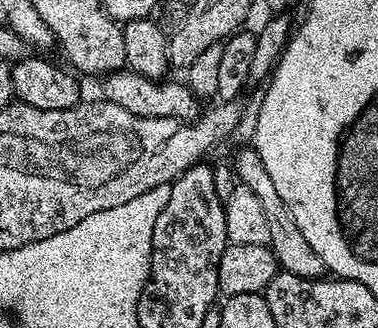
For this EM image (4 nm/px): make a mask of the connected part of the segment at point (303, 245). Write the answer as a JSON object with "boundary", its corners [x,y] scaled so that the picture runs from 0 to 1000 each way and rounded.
{"boundary":[[[656,445],[627,470],[619,521],[632,558],[672,579],[672,598],[683,604],[683,616],[693,616],[693,646],[704,665],[704,701],[709,704],[706,747],[720,759],[733,808],[749,826],[788,835],[799,848],[849,851],[862,829],[852,787],[841,787],[841,774],[831,774],[828,756],[820,753],[820,738],[799,726],[799,701],[788,701],[788,677],[778,677],[746,604],[735,604],[735,579],[725,579],[725,552],[717,549],[714,530],[704,530],[704,506],[693,506],[693,482],[677,466],[675,448]]]}

